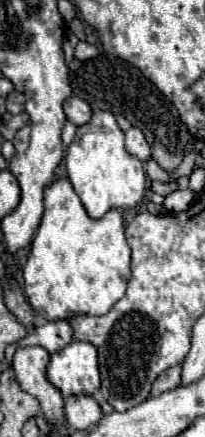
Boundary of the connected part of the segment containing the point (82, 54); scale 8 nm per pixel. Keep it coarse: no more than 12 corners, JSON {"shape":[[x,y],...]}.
{"shape":[[78,41],[74,49],[76,59],[96,57],[98,49],[86,41]]}

